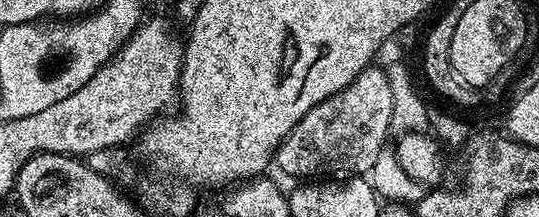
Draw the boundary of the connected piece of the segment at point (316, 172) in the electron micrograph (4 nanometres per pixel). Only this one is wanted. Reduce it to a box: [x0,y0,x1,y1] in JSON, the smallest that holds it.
[274,66,394,178]

